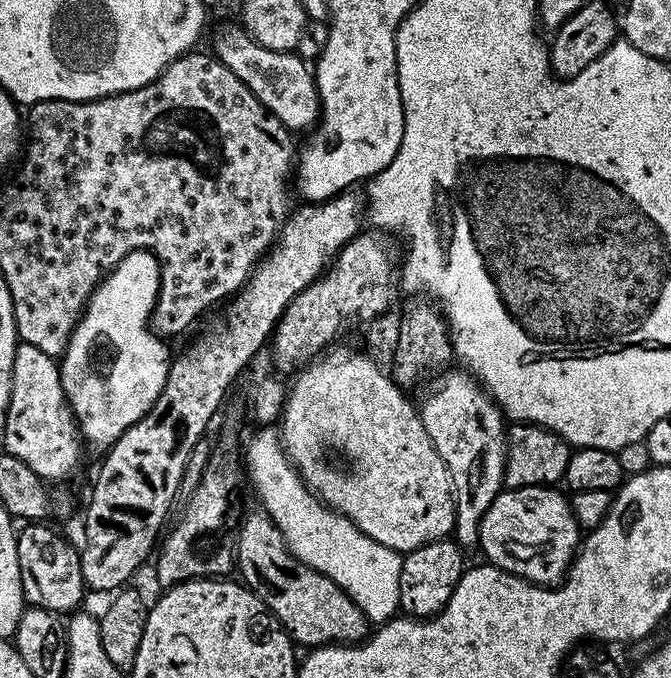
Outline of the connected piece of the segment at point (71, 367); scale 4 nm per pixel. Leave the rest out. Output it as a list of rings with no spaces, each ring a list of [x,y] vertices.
[[[132,252],[113,272],[109,272],[92,292],[84,306],[84,314],[76,323],[70,342],[59,361],[60,381],[72,414],[76,417],[79,435],[85,441],[107,449],[134,422],[138,422],[158,402],[166,386],[170,355],[163,339],[150,327],[152,311],[160,289],[160,263],[148,252]]]

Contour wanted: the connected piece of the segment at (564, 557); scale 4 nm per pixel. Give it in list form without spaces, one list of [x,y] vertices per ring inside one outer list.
[[[526,486],[525,488],[509,488],[501,490],[490,502],[490,510],[480,523],[479,551],[484,551],[483,559],[495,564],[503,572],[511,576],[521,576],[530,584],[556,586],[567,576],[572,561],[582,543],[582,529],[574,518],[572,506],[567,495],[556,492],[552,486]]]

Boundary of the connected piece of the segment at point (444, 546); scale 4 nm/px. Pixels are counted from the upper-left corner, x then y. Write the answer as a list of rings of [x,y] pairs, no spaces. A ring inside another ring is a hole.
[[[452,538],[426,542],[426,546],[418,546],[407,553],[402,559],[402,574],[398,574],[399,611],[408,618],[437,616],[446,602],[450,602],[458,582],[464,577],[464,556],[465,549]]]

